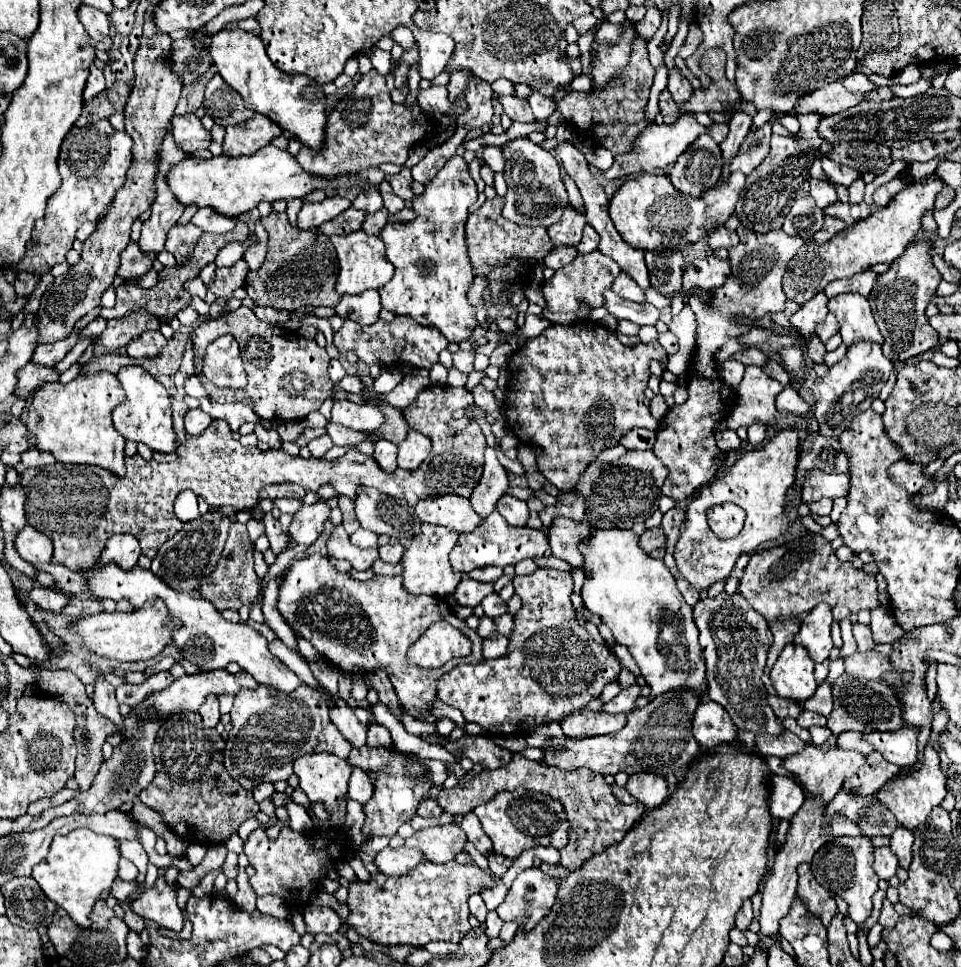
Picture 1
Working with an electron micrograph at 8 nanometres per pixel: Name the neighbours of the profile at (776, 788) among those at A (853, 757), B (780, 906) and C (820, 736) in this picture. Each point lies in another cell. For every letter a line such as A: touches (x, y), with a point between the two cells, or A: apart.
A: touches (797, 784)
B: touches (798, 810)
C: apart

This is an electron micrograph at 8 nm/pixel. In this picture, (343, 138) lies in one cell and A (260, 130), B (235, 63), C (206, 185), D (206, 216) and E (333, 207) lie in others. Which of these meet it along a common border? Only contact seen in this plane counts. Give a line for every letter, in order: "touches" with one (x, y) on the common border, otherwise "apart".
A: apart
B: touches (323, 139)
C: touches (333, 175)
D: apart
E: apart

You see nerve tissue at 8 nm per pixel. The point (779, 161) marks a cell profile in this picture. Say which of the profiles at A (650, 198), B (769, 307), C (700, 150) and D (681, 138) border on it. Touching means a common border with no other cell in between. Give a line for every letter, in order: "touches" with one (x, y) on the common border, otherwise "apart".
A: touches (739, 194)
B: touches (759, 232)
C: apart
D: apart

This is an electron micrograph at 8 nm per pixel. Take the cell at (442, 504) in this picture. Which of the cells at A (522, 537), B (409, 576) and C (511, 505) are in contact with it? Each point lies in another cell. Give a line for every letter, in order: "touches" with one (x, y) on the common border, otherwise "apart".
A: touches (472, 530)
B: touches (442, 525)
C: apart

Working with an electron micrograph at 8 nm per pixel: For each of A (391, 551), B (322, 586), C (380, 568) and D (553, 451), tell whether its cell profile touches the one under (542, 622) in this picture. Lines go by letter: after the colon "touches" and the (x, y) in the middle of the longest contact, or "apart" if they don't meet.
A: apart
B: touches (436, 687)
C: apart
D: apart

